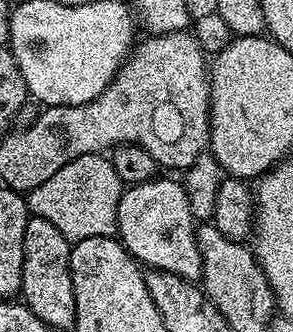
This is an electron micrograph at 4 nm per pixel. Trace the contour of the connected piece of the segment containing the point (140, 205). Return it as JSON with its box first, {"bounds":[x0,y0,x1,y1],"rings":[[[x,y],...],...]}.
{"bounds":[117,189,202,281],"rings":[[[131,189],[120,197],[117,209],[117,238],[127,252],[144,268],[165,273],[177,273],[177,277],[192,281],[202,280],[201,249],[197,249],[196,220],[191,218],[187,197],[182,193],[142,195],[142,190]]]}

